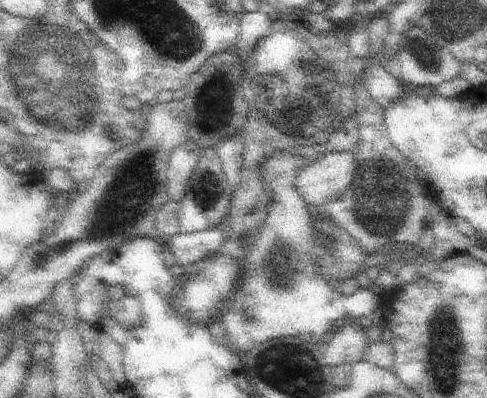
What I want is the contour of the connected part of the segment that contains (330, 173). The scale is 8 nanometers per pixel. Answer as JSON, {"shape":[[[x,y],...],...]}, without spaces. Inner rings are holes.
{"shape":[[[327,152],[324,157],[313,161],[309,166],[300,170],[293,182],[295,190],[301,194],[305,204],[313,204],[319,208],[323,204],[329,204],[339,198],[353,182],[357,172],[357,160],[353,152]]]}

